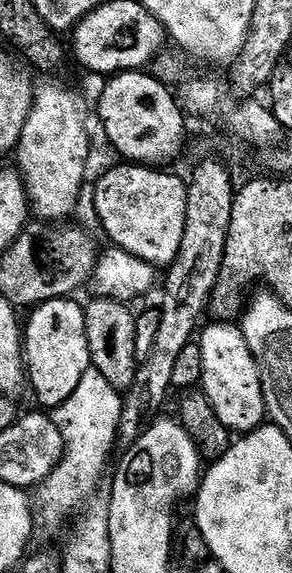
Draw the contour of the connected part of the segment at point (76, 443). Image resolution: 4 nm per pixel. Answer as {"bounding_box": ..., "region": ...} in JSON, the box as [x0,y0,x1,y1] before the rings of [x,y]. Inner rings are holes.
{"bounding_box":[39,366,123,520],"region":[[[90,366],[87,374],[83,374],[83,382],[75,386],[75,394],[52,409],[52,418],[65,439],[65,455],[58,467],[39,485],[41,504],[45,507],[47,519],[61,520],[71,515],[96,494],[105,476],[109,455],[119,440],[113,434],[113,424],[123,424],[117,418],[117,408],[123,404],[121,396],[122,393],[113,388],[107,378],[103,378],[98,368]]]}

